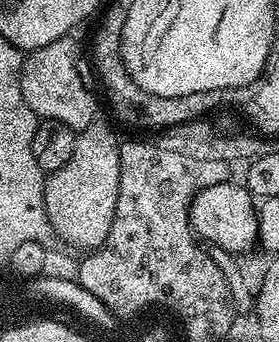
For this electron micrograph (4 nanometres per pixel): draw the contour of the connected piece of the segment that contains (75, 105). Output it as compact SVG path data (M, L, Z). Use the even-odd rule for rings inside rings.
M74 34L66 35L50 45L30 52L24 58L23 68L19 74L19 84L21 85L21 97L25 97L25 105L33 109L35 116L40 120L61 121L78 133L84 131L90 123L96 122L97 115L95 115L95 95L87 88L87 83L83 80L82 73L79 72L79 43L75 38Z

